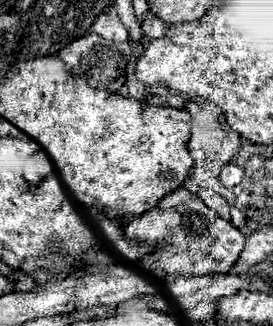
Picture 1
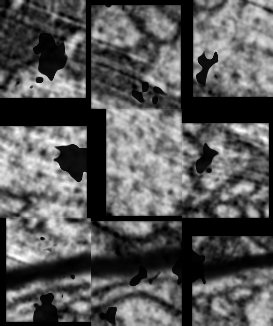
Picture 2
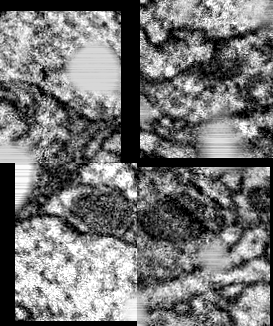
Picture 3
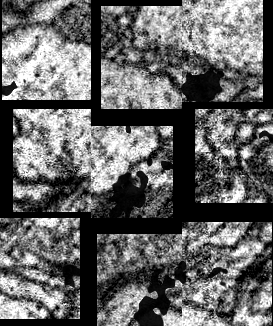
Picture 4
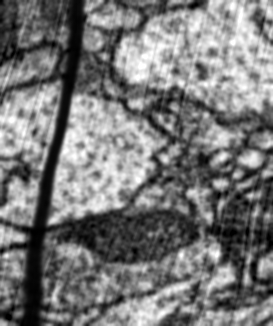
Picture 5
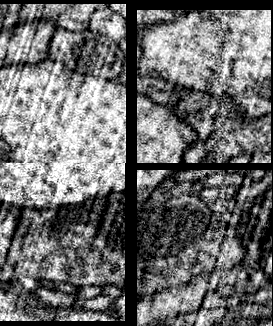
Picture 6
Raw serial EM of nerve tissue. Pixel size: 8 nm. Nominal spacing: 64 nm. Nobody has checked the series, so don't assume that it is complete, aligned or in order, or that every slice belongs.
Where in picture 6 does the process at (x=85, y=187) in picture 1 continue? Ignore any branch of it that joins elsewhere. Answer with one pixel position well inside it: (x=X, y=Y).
(x=75, y=143)

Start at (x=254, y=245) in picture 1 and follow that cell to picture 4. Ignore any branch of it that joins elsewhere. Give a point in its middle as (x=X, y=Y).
(x=236, y=230)

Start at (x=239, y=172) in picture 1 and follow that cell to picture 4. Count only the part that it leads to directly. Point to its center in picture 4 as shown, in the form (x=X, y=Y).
(x=226, y=131)

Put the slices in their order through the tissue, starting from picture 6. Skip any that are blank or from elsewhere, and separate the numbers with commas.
6, 5, 4, 3, 2, 1

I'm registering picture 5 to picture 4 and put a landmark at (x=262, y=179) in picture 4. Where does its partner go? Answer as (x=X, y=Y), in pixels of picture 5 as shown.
(x=242, y=235)

